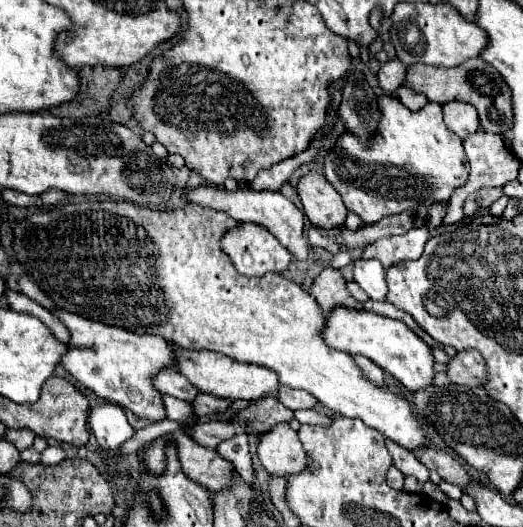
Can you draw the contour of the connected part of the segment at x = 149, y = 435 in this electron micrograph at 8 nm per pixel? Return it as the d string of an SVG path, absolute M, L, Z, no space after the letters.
M169 419L150 424L137 430L133 437L121 446L121 455L137 453L145 444L154 439L180 430L181 425Z

